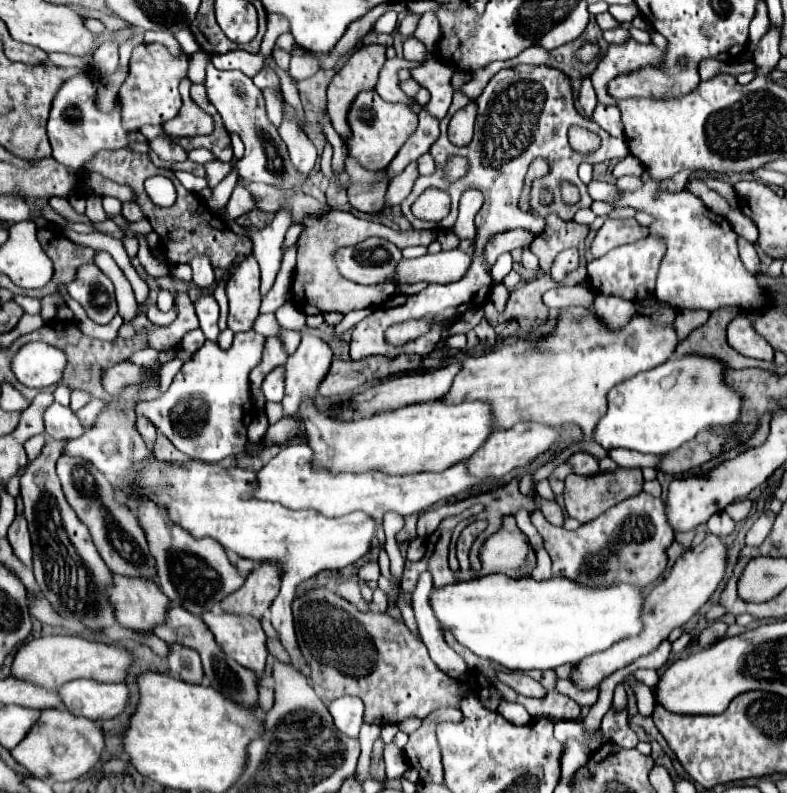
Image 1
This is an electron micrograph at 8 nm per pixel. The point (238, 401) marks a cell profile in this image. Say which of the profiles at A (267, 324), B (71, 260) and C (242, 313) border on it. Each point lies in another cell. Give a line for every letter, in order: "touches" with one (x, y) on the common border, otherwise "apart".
A: touches (258, 333)
B: apart
C: touches (242, 331)

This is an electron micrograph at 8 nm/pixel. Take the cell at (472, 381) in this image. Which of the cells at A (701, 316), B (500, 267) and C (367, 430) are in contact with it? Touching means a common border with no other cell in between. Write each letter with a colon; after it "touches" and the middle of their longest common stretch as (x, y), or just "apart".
A: touches (676, 331)
B: apart
C: touches (473, 400)

